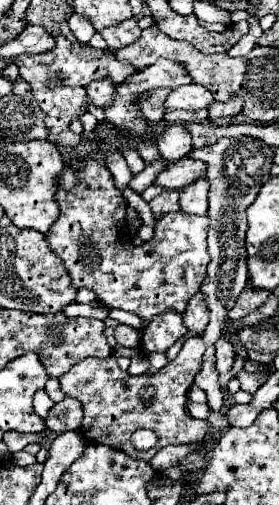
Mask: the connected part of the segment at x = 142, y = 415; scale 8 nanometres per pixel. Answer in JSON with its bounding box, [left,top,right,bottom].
[60,336,210,462]

